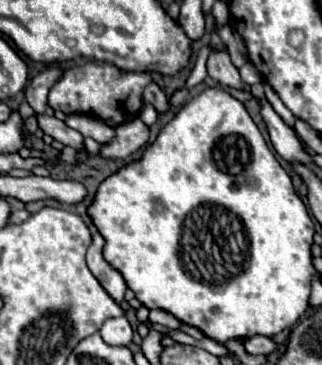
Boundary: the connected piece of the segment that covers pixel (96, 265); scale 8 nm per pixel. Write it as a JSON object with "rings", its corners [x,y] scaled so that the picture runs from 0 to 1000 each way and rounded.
{"rings":[[[292,641],[286,647],[286,668],[273,679],[273,696],[267,696],[267,718],[273,718],[273,734],[286,740],[286,751],[304,762],[304,773],[317,778],[317,789],[360,822],[360,827],[379,827],[385,822],[385,800],[391,800],[391,767],[385,756],[348,734],[323,701],[317,701],[317,679],[323,679],[323,652],[311,641]]]}

